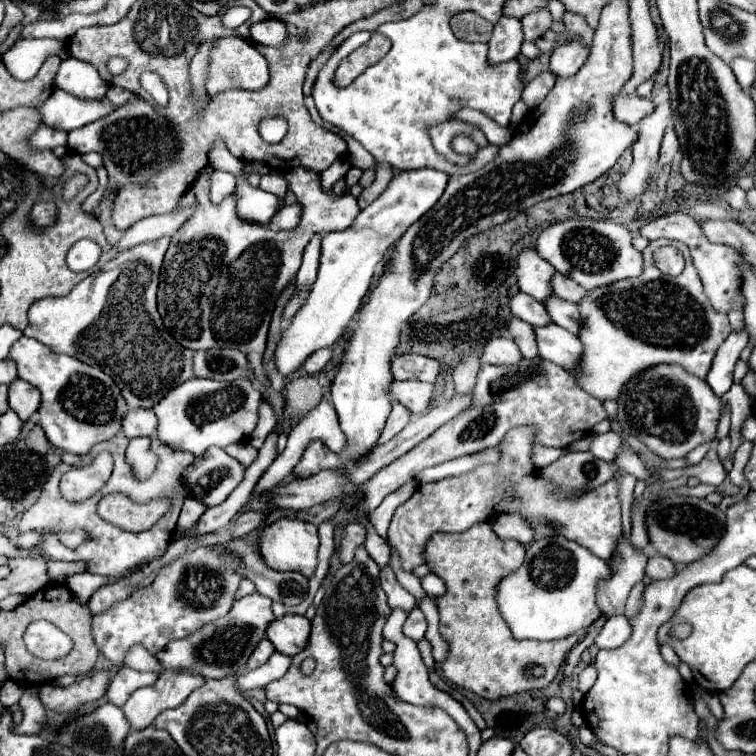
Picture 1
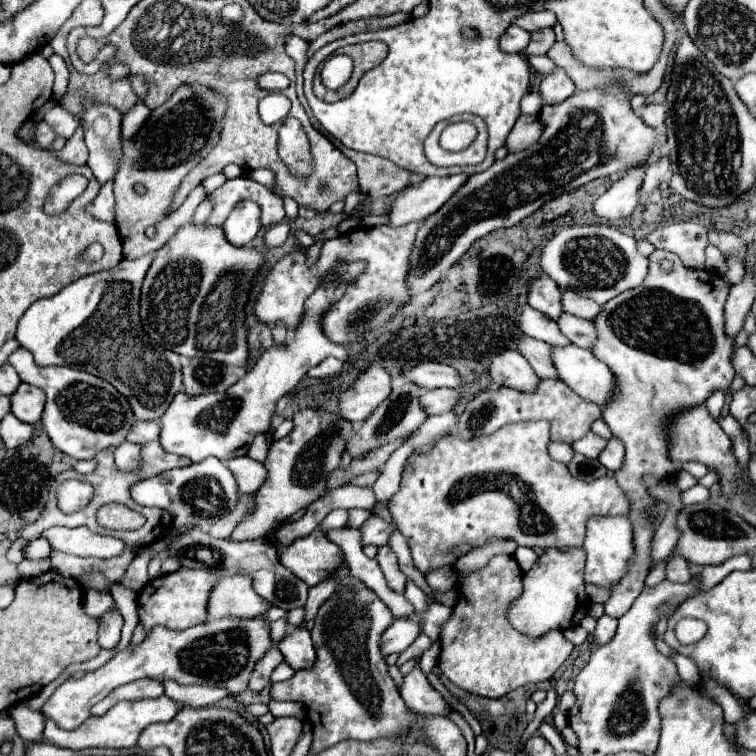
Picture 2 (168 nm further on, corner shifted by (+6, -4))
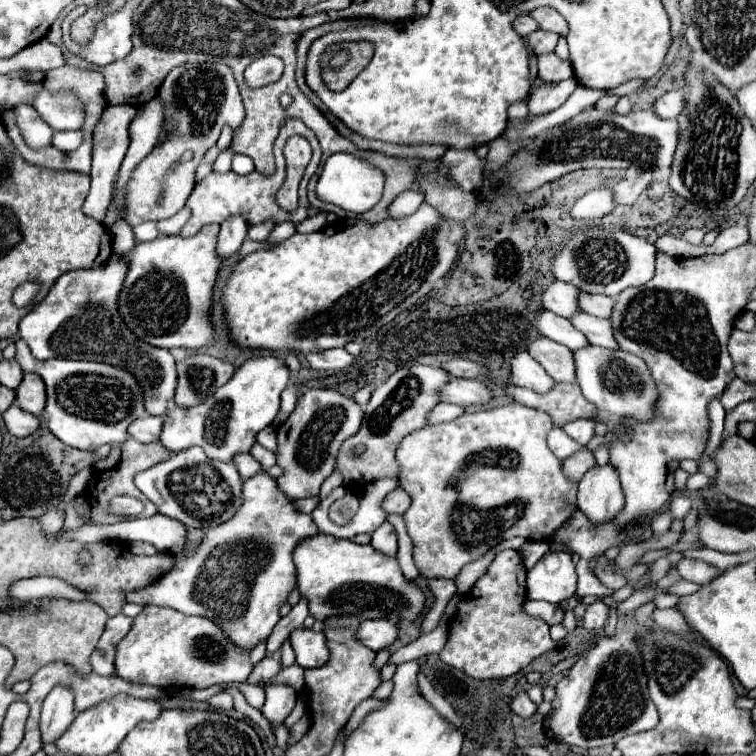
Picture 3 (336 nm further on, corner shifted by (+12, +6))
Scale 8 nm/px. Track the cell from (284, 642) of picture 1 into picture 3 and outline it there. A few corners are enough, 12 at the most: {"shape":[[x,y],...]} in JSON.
{"shape":[[296,629],[290,635],[296,663],[322,667],[330,659],[324,633]]}

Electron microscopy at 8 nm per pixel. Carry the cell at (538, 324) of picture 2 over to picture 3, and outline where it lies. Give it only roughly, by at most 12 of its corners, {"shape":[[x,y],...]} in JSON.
{"shape":[[542,311],[536,327],[544,337],[570,347],[588,339],[568,319]]}

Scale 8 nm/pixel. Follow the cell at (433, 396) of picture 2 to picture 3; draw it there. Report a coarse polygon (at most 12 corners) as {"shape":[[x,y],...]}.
{"shape":[[454,379],[442,389],[442,401],[482,407],[492,389],[480,379]]}

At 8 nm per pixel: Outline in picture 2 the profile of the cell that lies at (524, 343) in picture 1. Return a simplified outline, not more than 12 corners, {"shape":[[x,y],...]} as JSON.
{"shape":[[528,335],[518,351],[540,379],[556,379],[550,345]]}

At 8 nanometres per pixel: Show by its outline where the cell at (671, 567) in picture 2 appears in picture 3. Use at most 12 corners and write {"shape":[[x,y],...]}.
{"shape":[[682,559],[678,571],[686,581],[710,583],[720,575],[700,559]]}

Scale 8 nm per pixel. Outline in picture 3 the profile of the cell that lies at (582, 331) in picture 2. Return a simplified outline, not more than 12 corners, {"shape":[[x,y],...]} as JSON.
{"shape":[[576,313],[570,319],[590,345],[616,349],[610,319]]}

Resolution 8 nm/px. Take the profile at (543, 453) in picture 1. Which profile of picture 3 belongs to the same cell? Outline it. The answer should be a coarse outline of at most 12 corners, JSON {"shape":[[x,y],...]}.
{"shape":[[560,427],[548,433],[548,445],[560,459],[584,449]]}

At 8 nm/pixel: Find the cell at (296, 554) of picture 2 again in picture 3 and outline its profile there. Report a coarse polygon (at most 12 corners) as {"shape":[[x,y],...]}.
{"shape":[[316,535],[296,547],[310,615],[416,621],[396,557]]}

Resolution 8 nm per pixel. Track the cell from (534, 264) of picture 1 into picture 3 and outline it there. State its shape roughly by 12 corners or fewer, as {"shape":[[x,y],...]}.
{"shape":[[554,281],[542,295],[544,309],[568,319],[580,311],[578,287]]}

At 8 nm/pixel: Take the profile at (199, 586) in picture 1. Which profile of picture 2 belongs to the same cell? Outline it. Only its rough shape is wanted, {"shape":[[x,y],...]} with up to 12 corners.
{"shape":[[180,567],[138,595],[144,633],[204,623],[218,577]]}

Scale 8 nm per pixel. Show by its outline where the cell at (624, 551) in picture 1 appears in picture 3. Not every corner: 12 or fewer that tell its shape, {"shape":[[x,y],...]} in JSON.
{"shape":[[612,463],[594,465],[578,483],[578,509],[592,523],[624,505]]}

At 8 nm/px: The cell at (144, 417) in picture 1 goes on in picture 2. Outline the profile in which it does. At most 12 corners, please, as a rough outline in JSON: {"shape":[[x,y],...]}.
{"shape":[[136,421],[126,441],[144,445],[158,439],[158,421]]}

